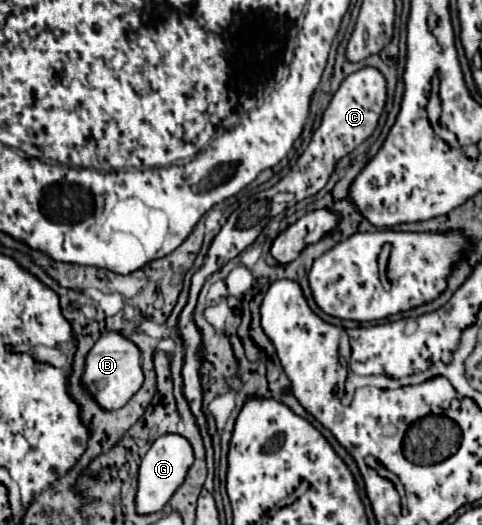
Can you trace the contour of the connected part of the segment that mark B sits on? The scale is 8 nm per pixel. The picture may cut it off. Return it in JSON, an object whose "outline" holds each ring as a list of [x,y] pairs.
{"outline":[[[106,333],[102,335],[92,351],[86,355],[84,373],[82,373],[82,387],[86,393],[94,397],[94,401],[104,411],[116,411],[128,403],[128,399],[140,389],[144,381],[140,369],[140,351],[134,343],[126,341],[120,333]]]}

